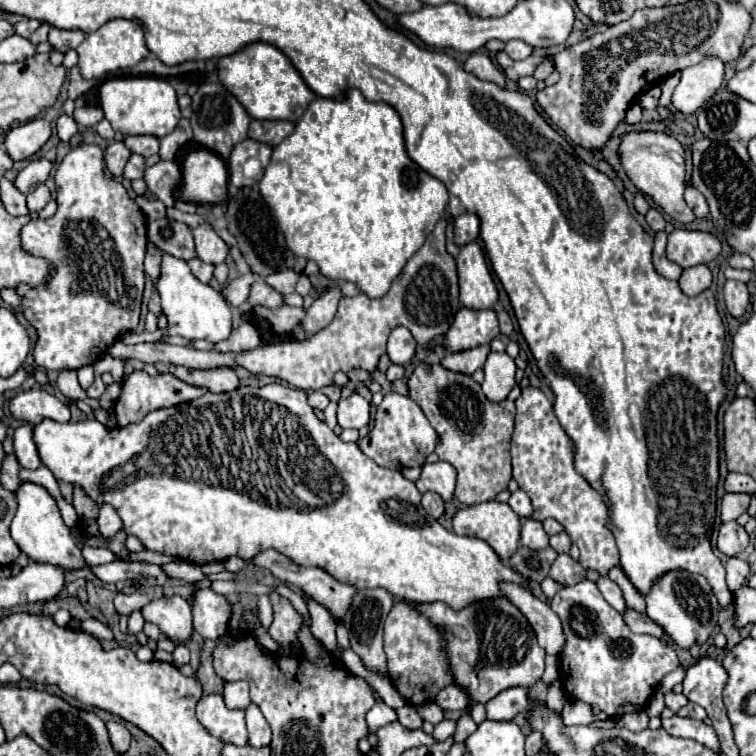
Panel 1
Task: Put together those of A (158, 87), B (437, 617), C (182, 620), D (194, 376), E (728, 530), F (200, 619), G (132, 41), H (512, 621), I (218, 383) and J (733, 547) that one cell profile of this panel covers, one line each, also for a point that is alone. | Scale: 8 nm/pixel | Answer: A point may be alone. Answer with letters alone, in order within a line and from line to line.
A
B H
C
D I
E J
F
G

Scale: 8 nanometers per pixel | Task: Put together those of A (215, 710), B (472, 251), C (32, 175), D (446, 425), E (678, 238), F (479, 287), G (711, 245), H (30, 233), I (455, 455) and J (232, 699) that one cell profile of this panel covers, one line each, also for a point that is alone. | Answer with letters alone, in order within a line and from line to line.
A
B F
C
D I
E G
H
J

